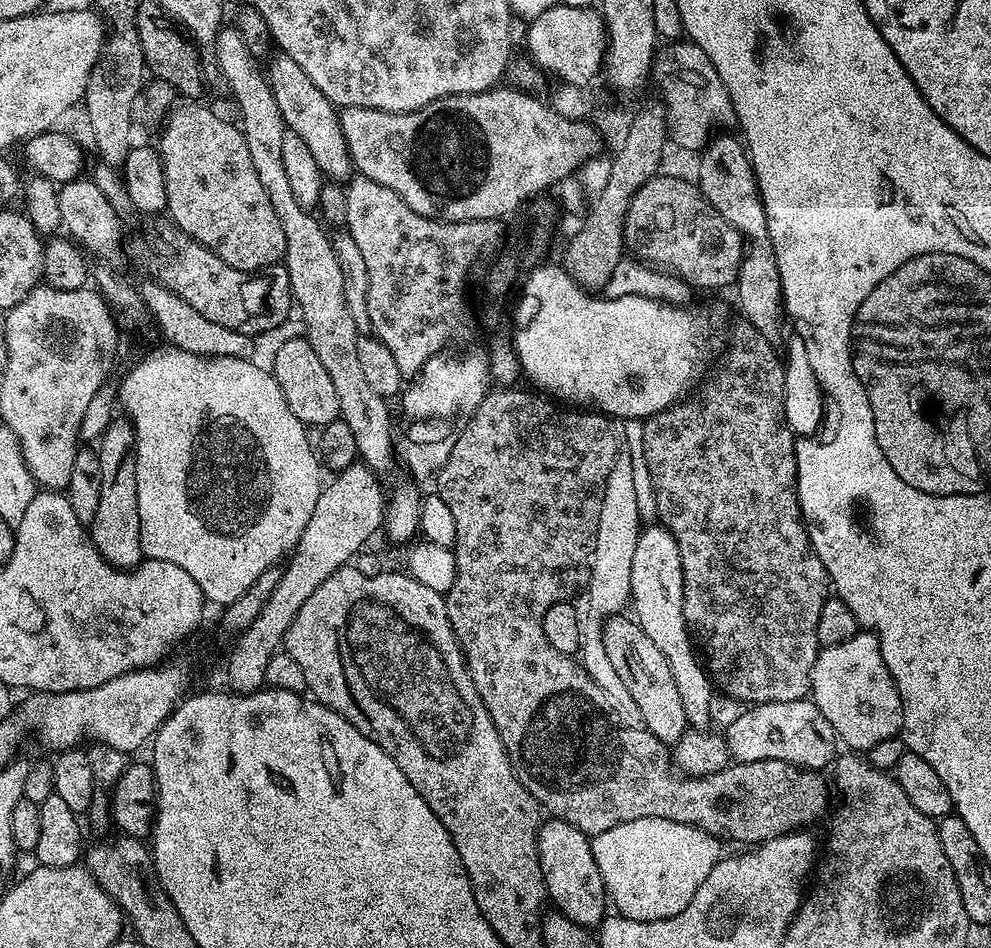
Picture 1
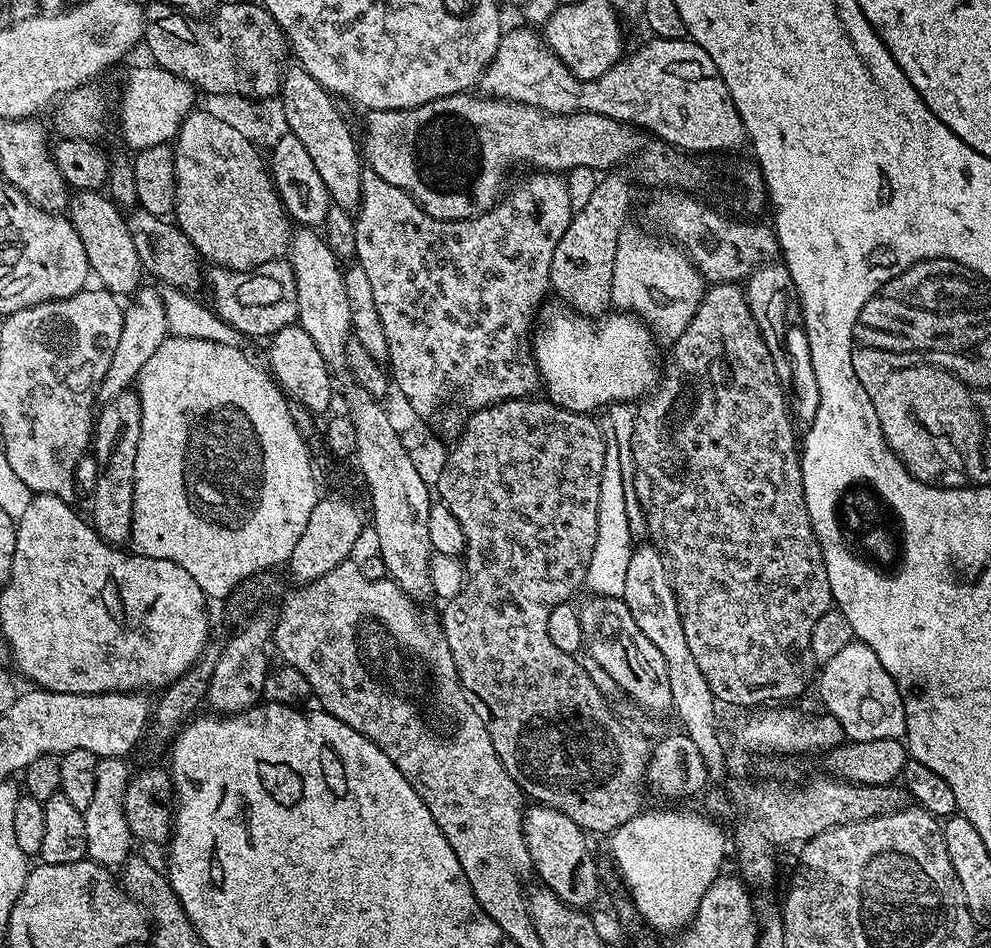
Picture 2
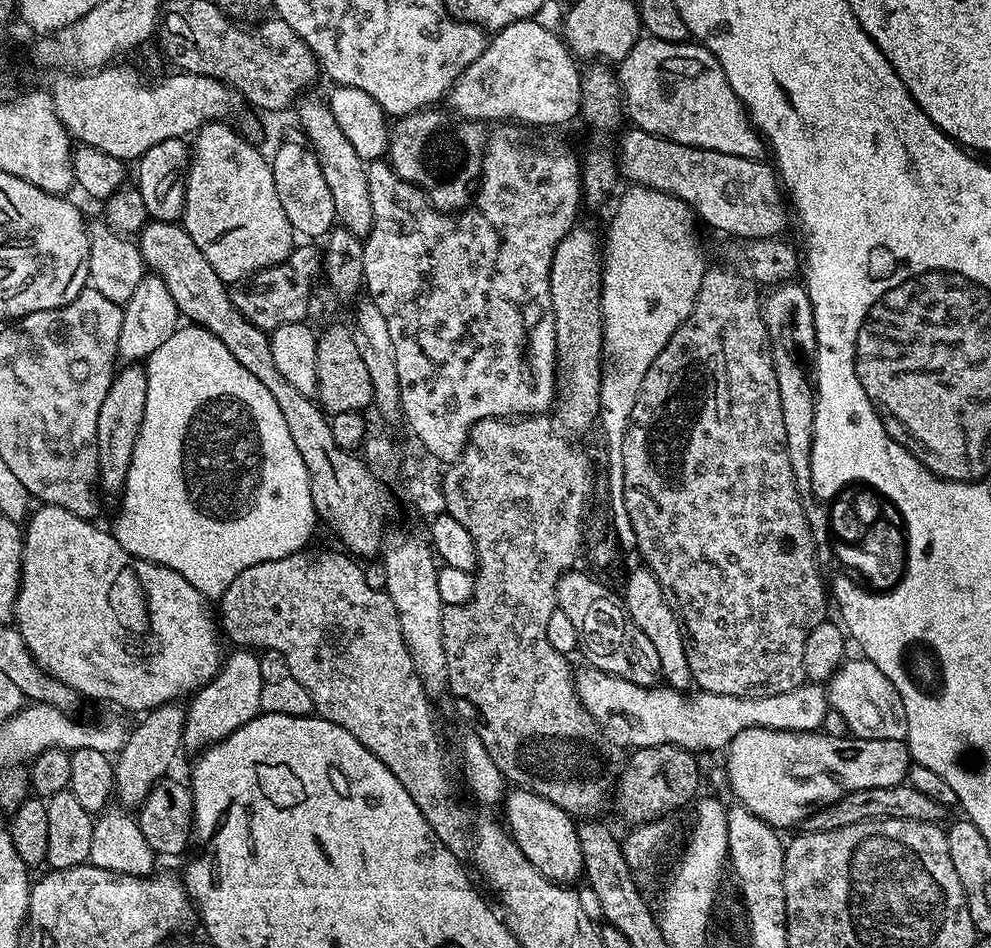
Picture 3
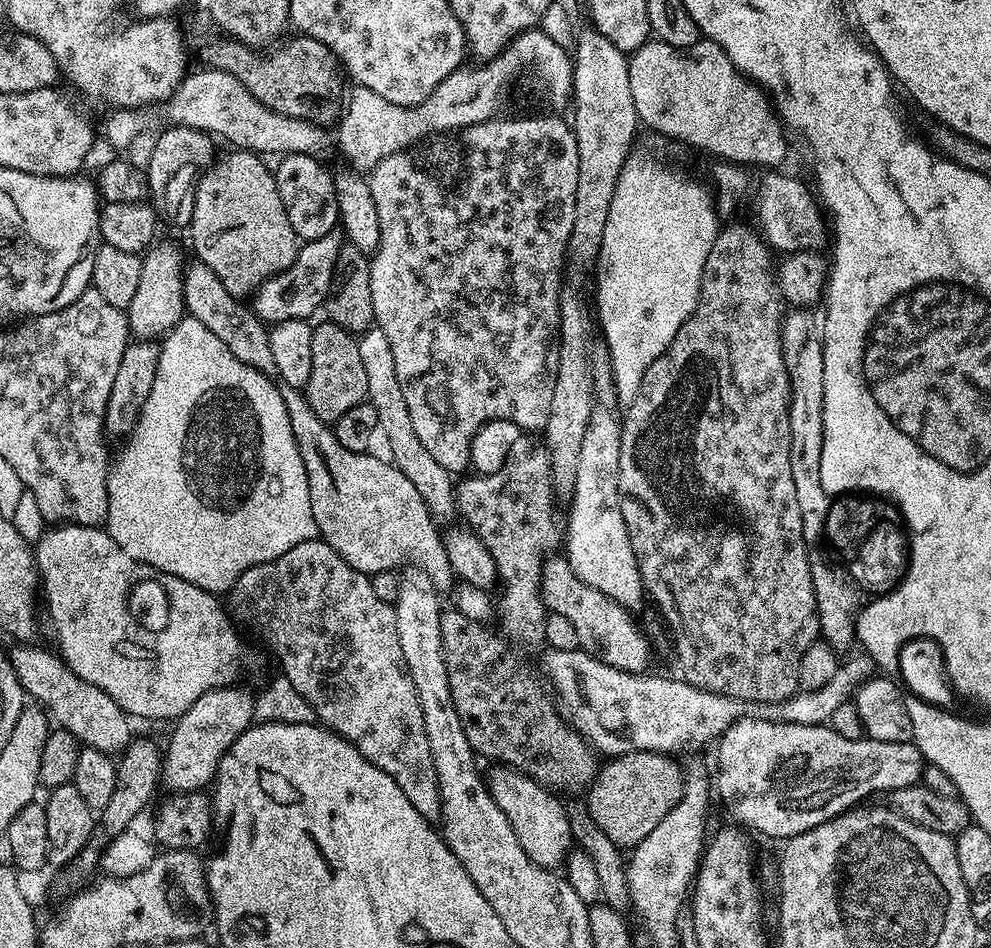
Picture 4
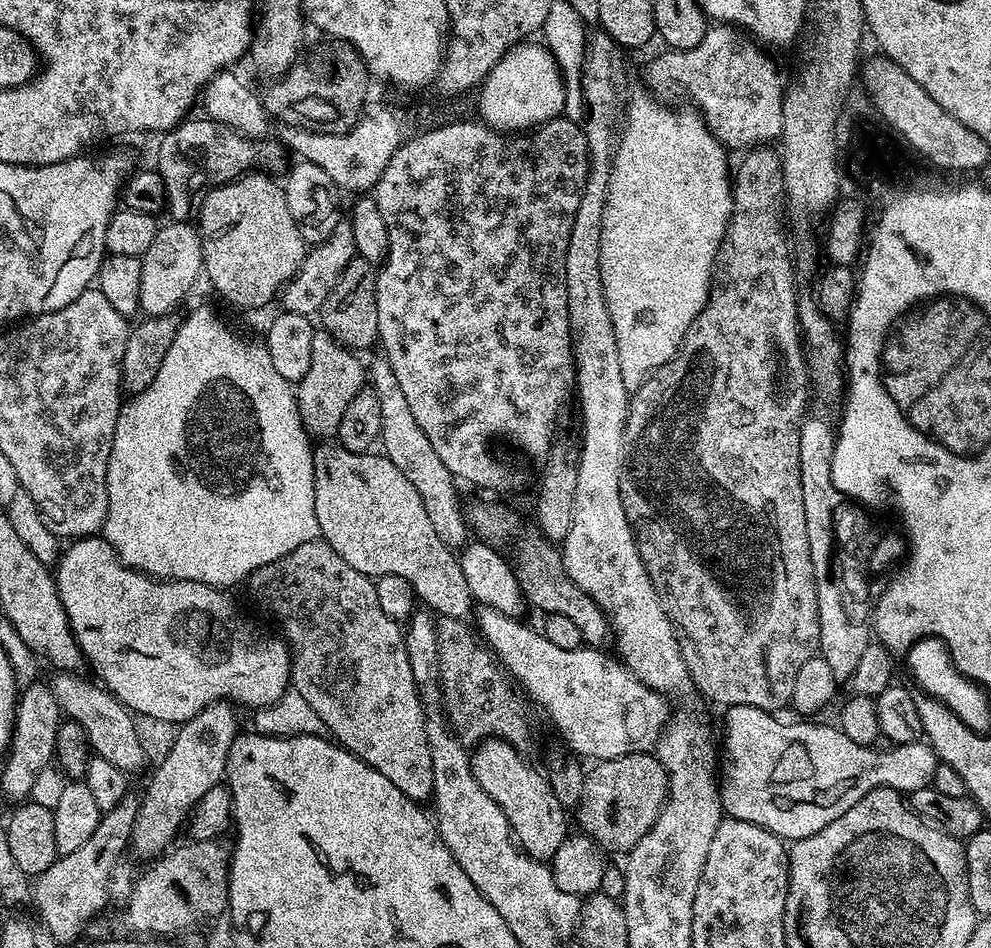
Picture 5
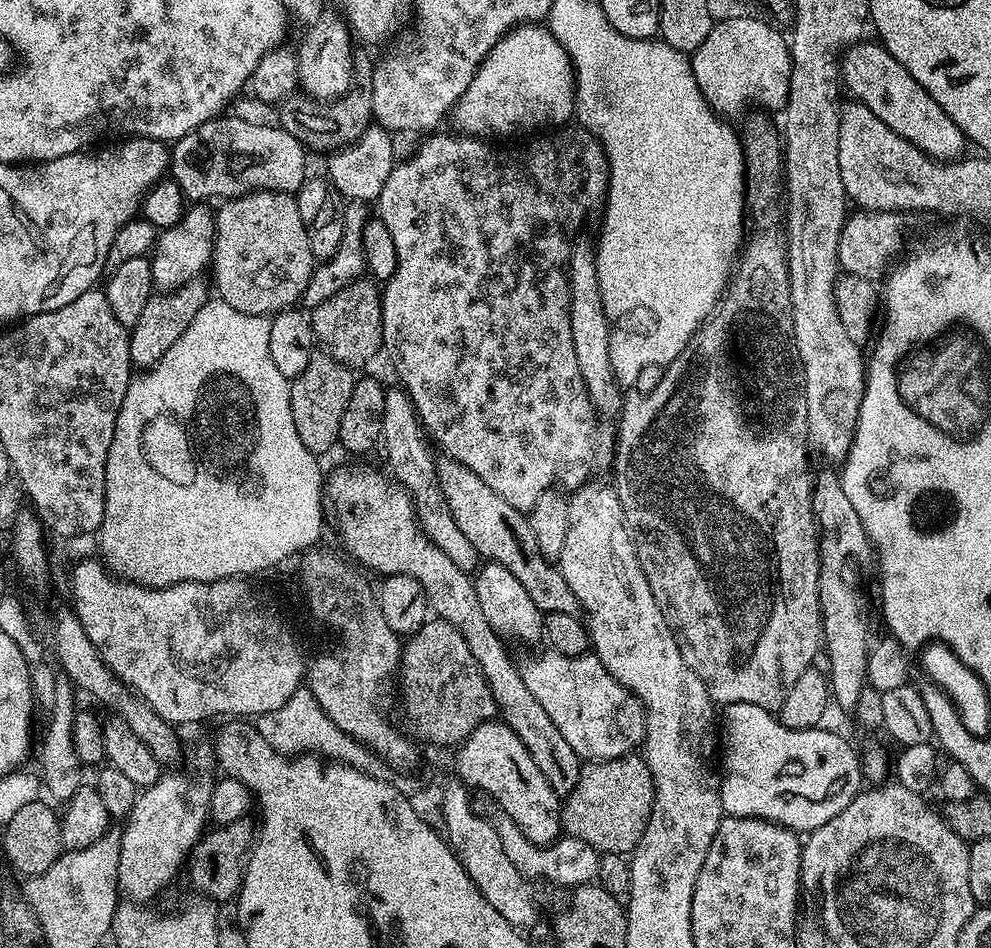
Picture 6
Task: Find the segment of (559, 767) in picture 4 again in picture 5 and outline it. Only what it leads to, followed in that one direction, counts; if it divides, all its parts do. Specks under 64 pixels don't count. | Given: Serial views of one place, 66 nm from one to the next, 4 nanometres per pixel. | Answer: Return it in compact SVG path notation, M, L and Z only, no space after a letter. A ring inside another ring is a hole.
M445 616L436 620L440 695L447 723L465 746L483 744L484 741L495 738L504 740L511 748L524 750L532 740L532 720L528 717L529 701L508 673L502 670L502 665L492 655L491 648L481 643L477 633L466 625L464 620Z

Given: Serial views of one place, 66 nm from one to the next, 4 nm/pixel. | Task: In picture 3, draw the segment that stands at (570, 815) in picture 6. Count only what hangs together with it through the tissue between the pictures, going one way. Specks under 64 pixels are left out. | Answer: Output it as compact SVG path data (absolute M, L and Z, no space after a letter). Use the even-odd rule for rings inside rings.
M663 744L635 749L629 756L632 757L625 768L623 765L614 789L616 812L628 826L663 821L667 812L676 812L697 799L695 796L700 788L700 780L702 784L702 766L700 770L697 757L687 748L679 748L676 744Z

